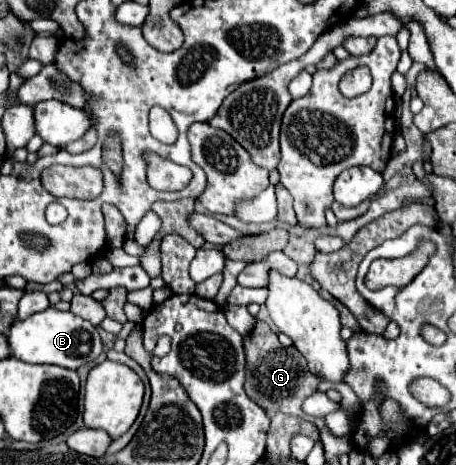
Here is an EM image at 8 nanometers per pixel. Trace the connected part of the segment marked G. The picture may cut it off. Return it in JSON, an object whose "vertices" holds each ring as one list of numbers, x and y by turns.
{"vertices":[[255,321,253,329,243,337,243,345,247,359,245,393,249,395,249,399,263,407,269,415,281,411,285,415,297,415,309,421,309,417,301,409,301,403,319,389,321,379,309,371,307,359,299,353,299,349,295,345,283,347,265,321]]}

